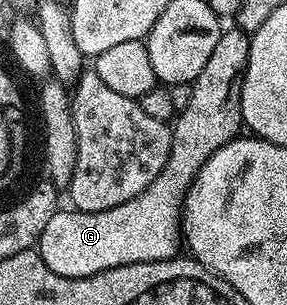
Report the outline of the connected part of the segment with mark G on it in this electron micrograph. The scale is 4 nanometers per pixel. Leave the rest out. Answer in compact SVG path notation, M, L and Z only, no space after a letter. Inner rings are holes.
M239 28L221 33L206 68L191 82L190 104L175 115L172 147L162 172L134 200L102 212L57 209L42 232L38 249L46 268L67 278L89 278L110 268L177 257L182 246L180 216L184 197L196 174L218 148L242 130L240 83L248 66L249 35Z

